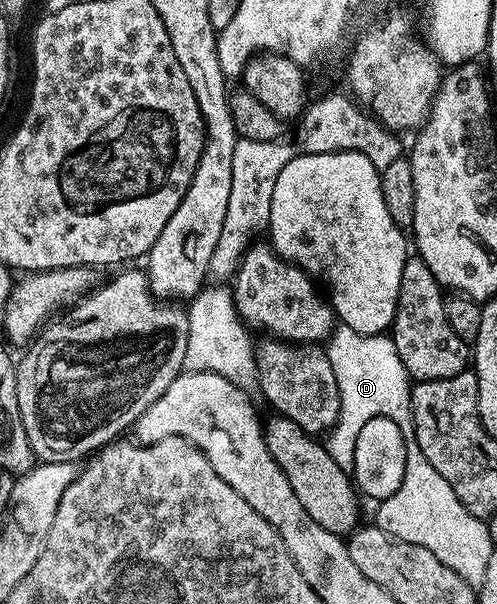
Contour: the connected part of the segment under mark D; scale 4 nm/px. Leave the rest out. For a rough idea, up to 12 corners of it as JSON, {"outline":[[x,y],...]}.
{"outline":[[334,327],[341,405],[331,458],[352,469],[376,416],[413,436],[411,377],[392,335]]}

